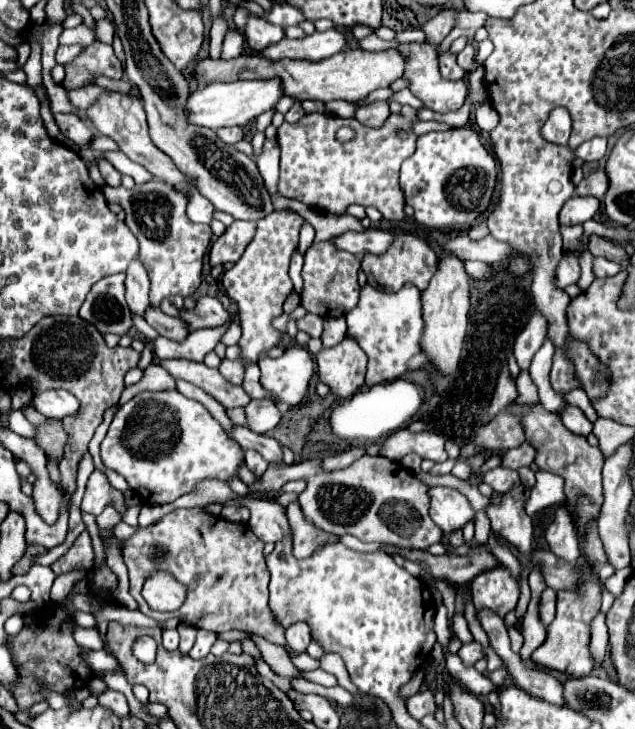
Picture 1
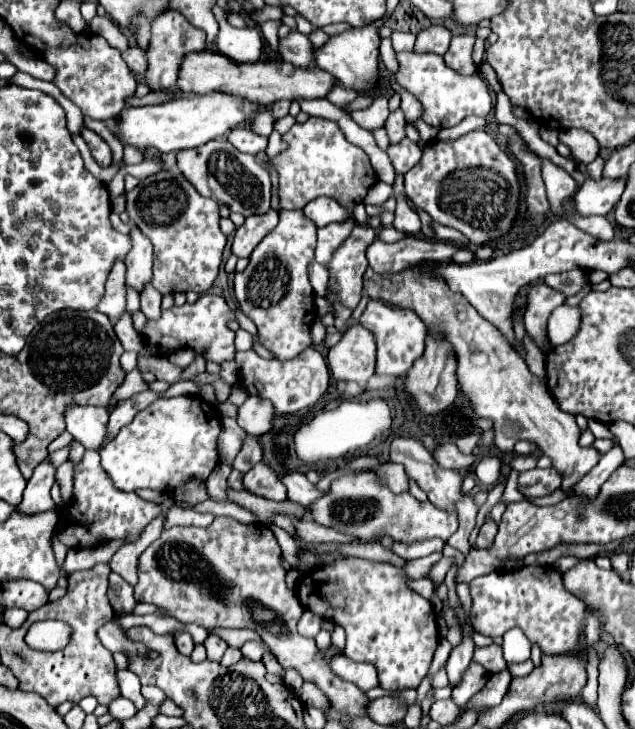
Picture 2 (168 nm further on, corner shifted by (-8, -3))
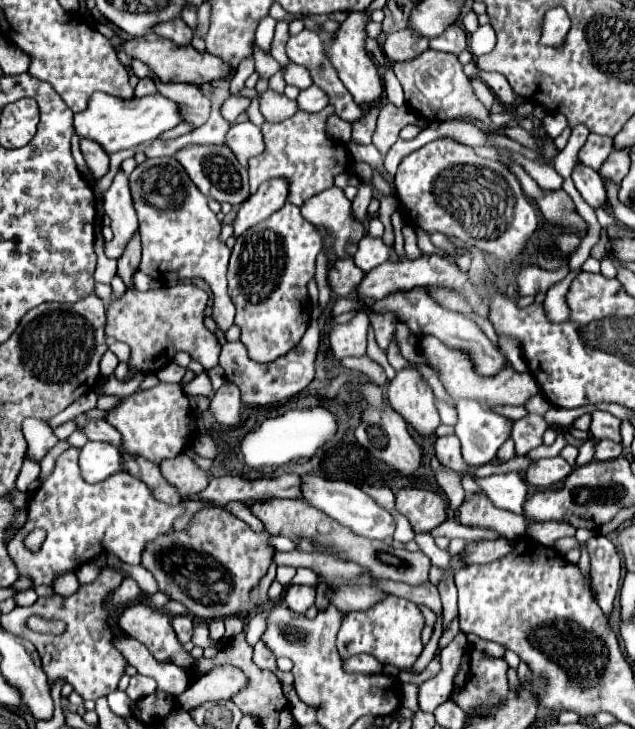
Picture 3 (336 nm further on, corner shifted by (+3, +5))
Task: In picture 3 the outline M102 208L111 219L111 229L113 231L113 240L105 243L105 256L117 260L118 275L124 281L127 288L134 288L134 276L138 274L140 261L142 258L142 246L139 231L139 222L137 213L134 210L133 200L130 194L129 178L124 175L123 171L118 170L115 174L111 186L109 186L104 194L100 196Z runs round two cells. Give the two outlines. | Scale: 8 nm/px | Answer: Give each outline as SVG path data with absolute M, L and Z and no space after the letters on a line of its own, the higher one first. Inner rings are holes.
M118 170L111 186L100 196L100 201L104 212L111 219L110 226L113 231L113 240L105 243L105 256L119 260L139 231L138 217L130 194L129 178L123 171Z
M137 234L128 244L128 250L117 260L118 275L124 281L127 288L134 288L134 276L138 274L142 258L142 246L140 235Z

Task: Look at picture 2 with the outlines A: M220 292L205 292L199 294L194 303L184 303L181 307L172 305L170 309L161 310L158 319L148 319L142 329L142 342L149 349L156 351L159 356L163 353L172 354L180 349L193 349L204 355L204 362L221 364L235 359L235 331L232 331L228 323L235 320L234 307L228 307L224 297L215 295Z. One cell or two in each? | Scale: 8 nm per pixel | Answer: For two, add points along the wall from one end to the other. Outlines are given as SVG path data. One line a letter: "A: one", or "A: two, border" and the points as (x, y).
A: one

